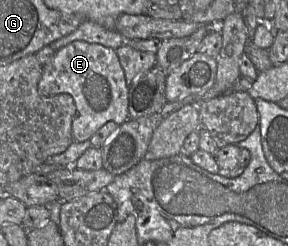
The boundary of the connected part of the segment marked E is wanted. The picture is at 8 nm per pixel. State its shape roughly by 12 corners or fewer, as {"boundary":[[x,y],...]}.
{"boundary":[[77,40],[43,65],[42,97],[66,93],[74,142],[129,119],[116,51]]}

